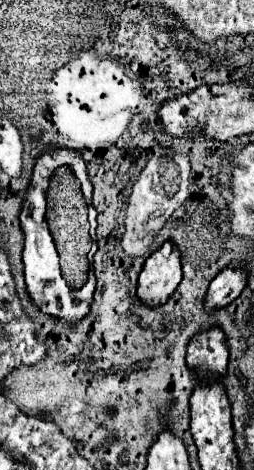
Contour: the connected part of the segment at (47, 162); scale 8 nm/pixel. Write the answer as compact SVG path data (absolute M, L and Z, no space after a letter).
M56 150L56 152L46 152L38 158L36 166L34 166L34 174L32 174L32 182L30 188L26 192L26 200L24 200L24 208L20 214L20 222L22 222L22 230L26 236L26 246L24 246L24 276L26 276L26 290L32 298L32 302L40 308L40 312L54 316L58 320L64 320L70 326L76 326L78 320L82 320L88 312L90 312L90 294L94 292L94 288L90 290L72 290L66 280L60 276L60 266L58 266L58 252L54 248L52 242L52 234L48 230L46 224L46 192L50 186L52 176L56 174L56 170L60 166L66 166L72 170L72 174L80 180L80 188L86 194L86 202L90 202L92 196L92 184L90 178L86 174L86 164L82 160L82 156L74 150Z

